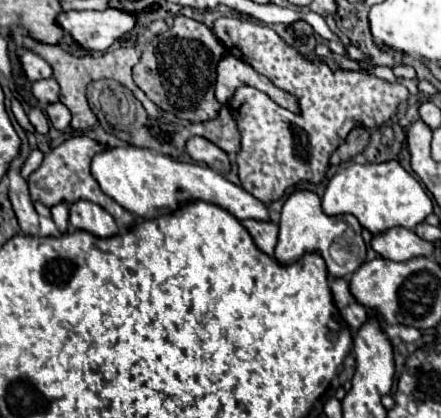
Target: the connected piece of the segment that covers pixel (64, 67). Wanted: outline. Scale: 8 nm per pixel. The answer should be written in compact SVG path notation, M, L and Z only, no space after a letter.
M23 37L23 45L25 45L29 51L35 51L37 55L41 55L41 57L51 65L53 75L55 75L57 83L61 85L61 97L59 97L59 101L61 101L63 105L67 105L67 109L71 111L71 115L73 115L71 127L73 127L75 131L87 131L87 129L91 129L91 127L97 123L97 117L95 117L95 113L91 111L91 107L89 107L89 103L87 103L87 97L85 97L87 85L89 85L91 81L97 81L97 79L115 79L115 81L123 83L125 87L131 89L131 93L135 95L135 99L145 107L145 111L147 111L149 117L159 117L159 113L161 113L159 107L135 85L135 81L133 81L133 77L131 77L131 69L133 69L133 65L137 65L137 61L139 61L139 55L137 55L137 51L135 51L133 45L131 45L131 47L127 47L127 45L115 47L115 49L111 49L111 51L107 51L105 55L101 55L99 59L89 57L89 55L77 59L77 57L73 57L73 55L69 53L67 47L61 47L61 45L45 45L45 43L39 43L39 41L31 39L31 37Z

